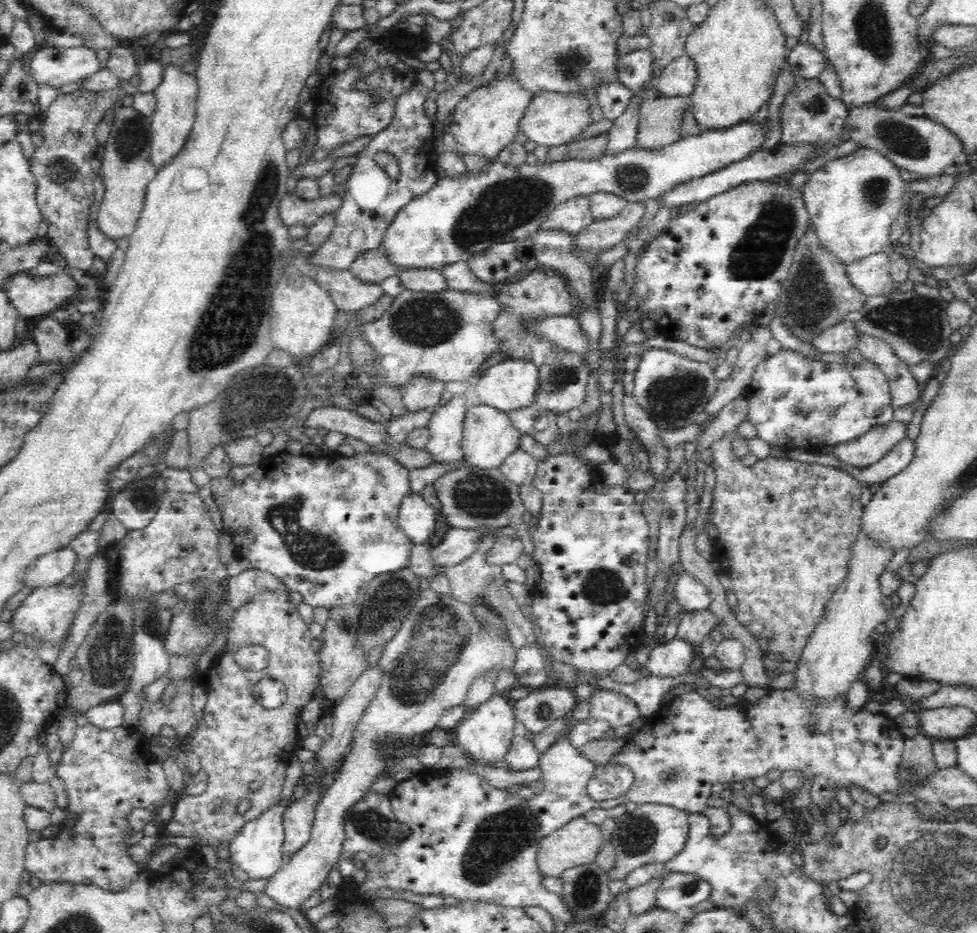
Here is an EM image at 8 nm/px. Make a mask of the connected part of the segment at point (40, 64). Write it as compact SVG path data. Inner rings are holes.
M52 47L35 48L28 62L29 78L38 87L48 86L59 89L66 84L88 79L100 69L94 48Z

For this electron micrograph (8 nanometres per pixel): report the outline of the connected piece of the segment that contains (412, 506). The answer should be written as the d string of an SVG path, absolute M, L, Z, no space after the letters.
M410 488L398 502L398 524L412 540L426 541L434 532L436 510L421 496L418 490Z

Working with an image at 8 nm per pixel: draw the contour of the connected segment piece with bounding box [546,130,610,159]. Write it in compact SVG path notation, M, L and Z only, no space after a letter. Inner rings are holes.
M606 130L596 136L584 136L572 142L549 147L546 159L562 158L567 156L596 156L606 153L610 144L610 131Z

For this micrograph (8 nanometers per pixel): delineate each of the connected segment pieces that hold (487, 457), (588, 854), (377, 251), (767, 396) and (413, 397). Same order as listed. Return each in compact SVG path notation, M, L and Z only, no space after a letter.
M474 401L466 410L466 418L464 418L460 444L463 459L466 459L471 466L496 469L512 453L512 450L516 450L516 447L519 446L518 432L512 426L510 418L506 413Z
M578 816L578 818L564 824L562 828L548 834L540 842L540 850L538 850L539 869L542 874L558 875L564 868L595 862L600 850L604 850L606 840L607 837L604 836L604 831L600 826L590 824L584 817Z
M383 243L376 248L362 251L358 258L351 262L350 270L357 277L370 283L379 283L389 276L394 276L402 266L390 257L388 250Z
M783 348L778 354L766 355L757 362L743 393L749 408L747 419L758 430L759 438L785 449L805 449L809 444L832 446L855 440L869 430L883 426L892 413L889 405L891 383L884 369L870 359L825 362Z
M420 378L402 390L403 403L411 412L430 412L441 404L443 381L428 381Z

